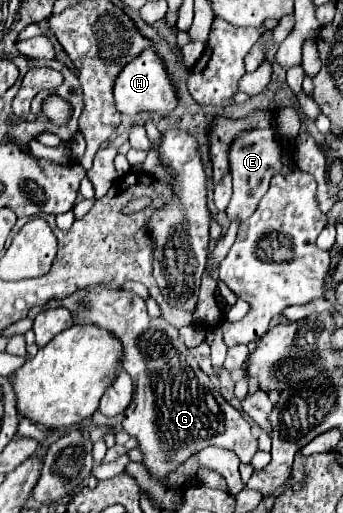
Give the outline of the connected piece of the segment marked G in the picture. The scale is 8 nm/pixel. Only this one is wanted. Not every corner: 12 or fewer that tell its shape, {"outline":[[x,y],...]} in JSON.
{"outline":[[105,286],[65,306],[123,346],[125,432],[161,482],[219,446],[251,463],[249,422],[177,328]]}

